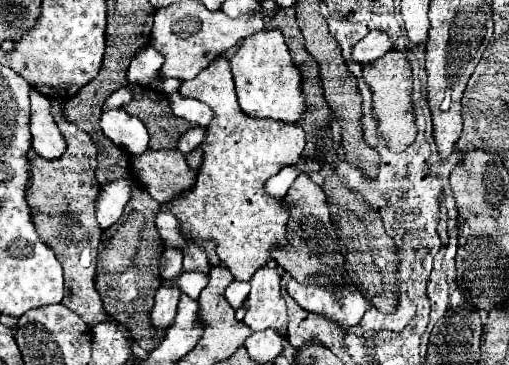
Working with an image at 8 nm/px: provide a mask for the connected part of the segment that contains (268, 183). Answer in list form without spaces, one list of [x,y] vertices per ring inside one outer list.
[[[217,57],[195,79],[183,81],[179,91],[169,96],[169,101],[177,117],[203,127],[209,123],[211,125],[207,127],[207,137],[203,141],[205,159],[197,171],[195,187],[185,189],[179,197],[163,203],[161,207],[169,209],[177,217],[179,229],[187,241],[213,239],[217,243],[221,265],[227,267],[235,279],[239,279],[227,285],[227,301],[233,309],[237,309],[249,295],[249,283],[245,281],[253,277],[257,267],[265,265],[271,259],[271,247],[285,245],[285,223],[289,215],[283,209],[283,201],[273,197],[283,197],[299,173],[311,175],[321,167],[315,161],[307,161],[307,167],[301,167],[301,163],[297,163],[305,149],[305,133],[301,127],[273,119],[251,119],[241,111],[231,79],[229,61],[225,57]]]

